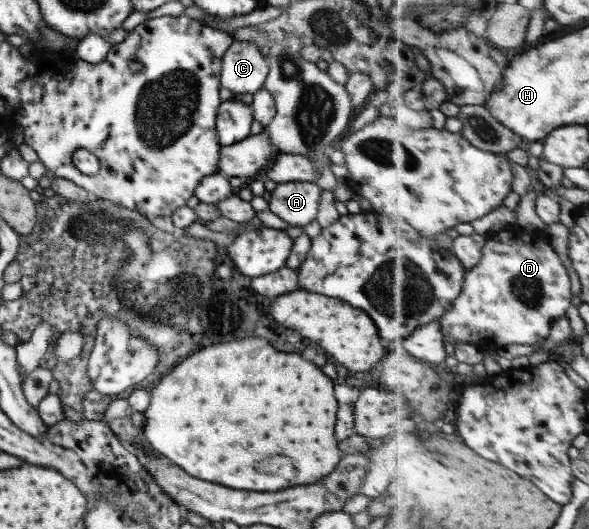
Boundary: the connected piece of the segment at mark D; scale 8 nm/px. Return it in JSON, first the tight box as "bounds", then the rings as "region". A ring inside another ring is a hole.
{"bounds":[439,231,572,344],"region":[[[531,231],[520,238],[487,239],[482,259],[477,266],[466,271],[463,286],[453,308],[439,320],[443,334],[459,344],[535,344],[551,334],[551,326],[563,318],[572,305],[572,278],[568,267],[543,232]]]}

